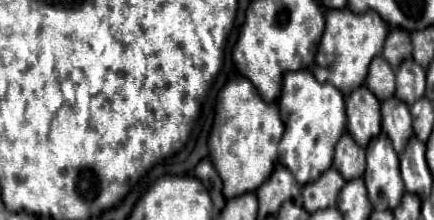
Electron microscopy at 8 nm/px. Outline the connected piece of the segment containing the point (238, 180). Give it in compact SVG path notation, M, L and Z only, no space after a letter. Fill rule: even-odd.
M243 76L229 80L219 90L216 101L213 128L209 134L209 152L223 180L223 194L229 200L243 192L255 192L255 188L271 176L277 160L277 144L285 128L277 104L263 102L251 80Z

